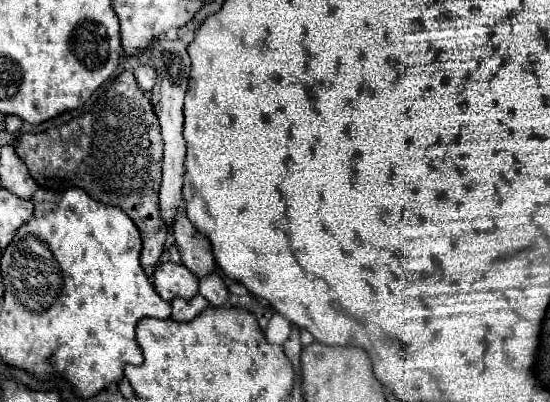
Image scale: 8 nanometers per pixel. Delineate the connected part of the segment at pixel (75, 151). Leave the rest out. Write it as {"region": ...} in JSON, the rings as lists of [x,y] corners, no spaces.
{"region":[[[121,73],[115,83],[111,83],[111,91],[113,93],[103,93],[89,113],[61,127],[19,135],[17,155],[25,161],[39,187],[53,191],[79,187],[95,201],[123,209],[141,233],[141,265],[151,279],[167,239],[167,227],[157,207],[163,161],[161,127],[151,105],[151,93],[139,89],[133,73]]]}

